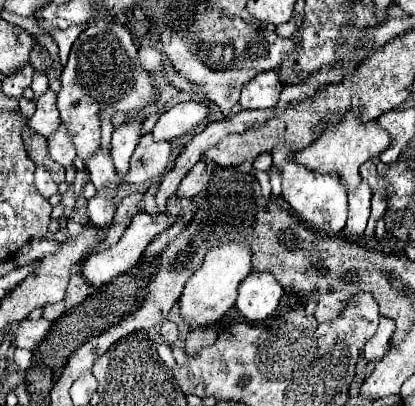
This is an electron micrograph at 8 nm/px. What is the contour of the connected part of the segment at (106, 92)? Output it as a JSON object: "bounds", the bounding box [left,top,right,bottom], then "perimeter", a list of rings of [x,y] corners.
{"bounds":[57,19,154,159],"perimeter":[[[100,19],[90,23],[72,45],[68,65],[62,71],[62,89],[57,94],[60,118],[68,125],[70,135],[74,137],[78,157],[88,159],[100,147],[100,122],[103,118],[111,118],[117,111],[122,111],[130,119],[152,101],[152,95],[154,95],[152,77],[138,63],[138,47],[134,45],[130,31],[112,19]]]}

